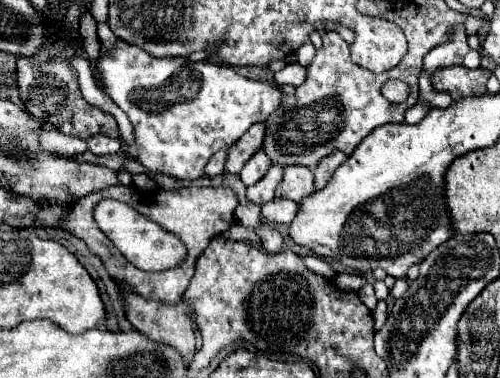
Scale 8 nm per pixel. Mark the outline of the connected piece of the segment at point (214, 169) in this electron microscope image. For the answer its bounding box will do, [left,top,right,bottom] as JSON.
[205,149,227,177]

